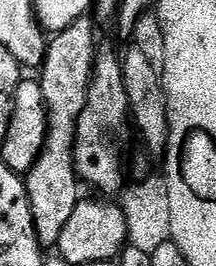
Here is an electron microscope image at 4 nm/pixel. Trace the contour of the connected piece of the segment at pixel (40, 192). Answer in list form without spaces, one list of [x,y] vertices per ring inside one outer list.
[[[85,16],[72,23],[72,27],[53,34],[46,47],[46,58],[40,66],[40,82],[46,109],[46,141],[24,180],[32,207],[32,223],[44,249],[57,246],[60,233],[80,200],[80,182],[78,173],[74,170],[74,144],[76,127],[80,123],[80,111],[84,111],[90,76],[94,73],[94,28],[95,22]]]

